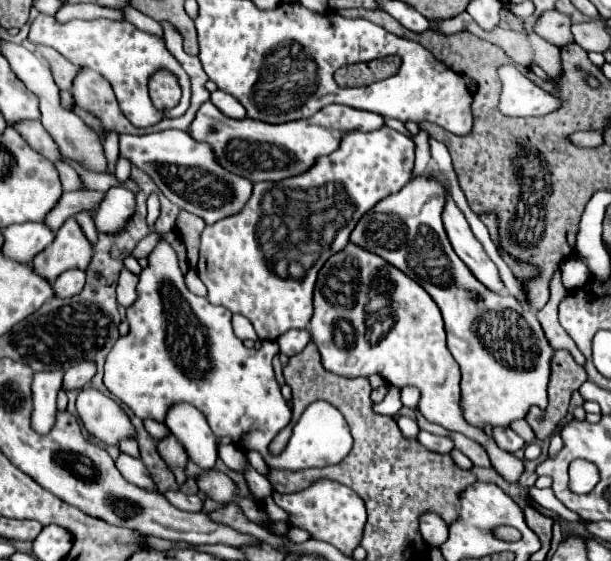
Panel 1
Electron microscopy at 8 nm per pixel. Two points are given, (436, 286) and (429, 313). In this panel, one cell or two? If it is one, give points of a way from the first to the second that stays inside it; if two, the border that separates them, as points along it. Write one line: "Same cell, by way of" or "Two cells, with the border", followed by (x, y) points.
Two cells, with the border (401, 270), (405, 275), (419, 283), (431, 296), (431, 299), (435, 301), (437, 307), (439, 307), (446, 331), (446, 344), (449, 348)

